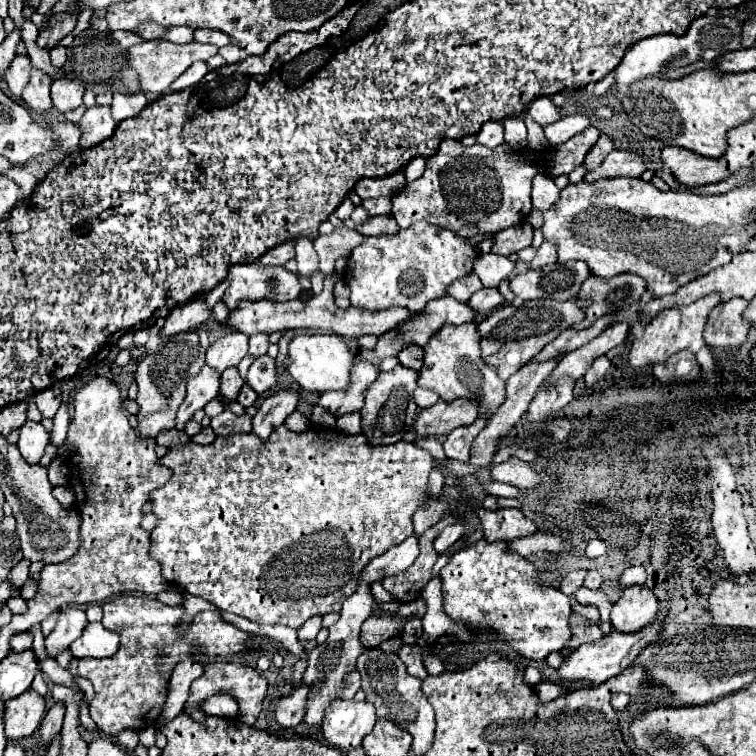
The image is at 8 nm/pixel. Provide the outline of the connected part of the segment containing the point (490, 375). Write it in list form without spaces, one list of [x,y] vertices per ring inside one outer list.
[[[466,322],[460,326],[442,326],[424,346],[424,364],[420,370],[418,386],[438,392],[446,402],[454,398],[474,398],[480,402],[480,414],[490,418],[498,406],[504,402],[504,384],[496,378],[492,366],[486,366],[480,352],[480,334],[476,322]]]

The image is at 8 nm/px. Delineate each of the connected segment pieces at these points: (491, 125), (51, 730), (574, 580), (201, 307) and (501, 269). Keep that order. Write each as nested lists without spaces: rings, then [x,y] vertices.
[[[486,122],[480,130],[480,134],[476,134],[478,144],[484,144],[488,148],[500,146],[504,142],[504,126],[500,122]]]
[[[58,702],[46,712],[46,716],[44,716],[42,724],[40,724],[42,740],[40,740],[38,748],[36,748],[36,752],[42,752],[50,744],[50,740],[62,730],[62,720],[64,720],[64,704]]]
[[[576,570],[576,572],[566,574],[564,580],[562,580],[560,590],[562,590],[566,596],[574,596],[576,590],[584,584],[584,576],[586,576],[586,570]]]
[[[206,294],[204,298],[192,298],[192,302],[184,302],[184,306],[176,306],[172,314],[166,316],[162,336],[172,336],[178,332],[188,332],[202,322],[210,318],[212,310],[206,306]]]
[[[480,254],[474,262],[474,272],[482,280],[482,286],[494,288],[498,286],[504,278],[508,278],[516,268],[516,262],[508,260],[506,256],[498,254]]]

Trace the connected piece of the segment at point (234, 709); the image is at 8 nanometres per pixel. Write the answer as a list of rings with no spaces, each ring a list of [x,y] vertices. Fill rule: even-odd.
[[[214,694],[212,698],[206,698],[200,704],[200,710],[204,710],[210,716],[234,718],[238,716],[238,702],[234,698],[220,698],[220,694]]]

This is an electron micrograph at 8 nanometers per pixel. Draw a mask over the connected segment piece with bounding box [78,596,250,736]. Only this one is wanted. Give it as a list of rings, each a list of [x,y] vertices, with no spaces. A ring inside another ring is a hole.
[[[116,596],[108,602],[104,602],[104,618],[102,624],[104,628],[118,632],[120,634],[120,650],[110,656],[110,658],[82,658],[78,662],[78,676],[88,678],[94,686],[94,698],[88,704],[90,706],[90,718],[96,722],[96,726],[108,734],[108,736],[118,736],[122,730],[144,730],[148,726],[154,726],[156,720],[162,714],[162,706],[166,702],[168,694],[168,680],[172,676],[172,670],[182,658],[192,656],[192,658],[208,658],[208,656],[244,656],[248,654],[248,640],[250,636],[242,632],[240,628],[228,624],[220,612],[208,610],[196,614],[190,630],[180,636],[176,632],[176,620],[184,614],[182,606],[166,606],[154,598],[144,598],[144,596]]]

